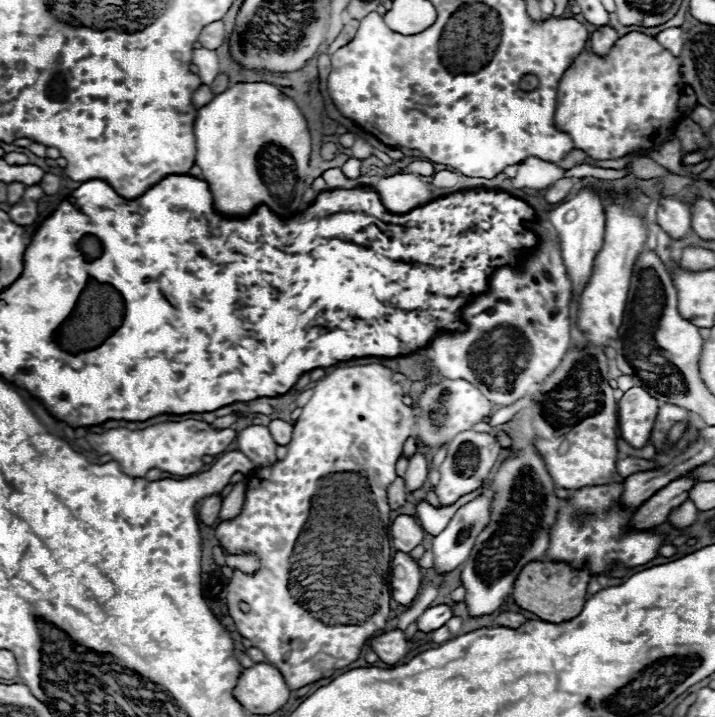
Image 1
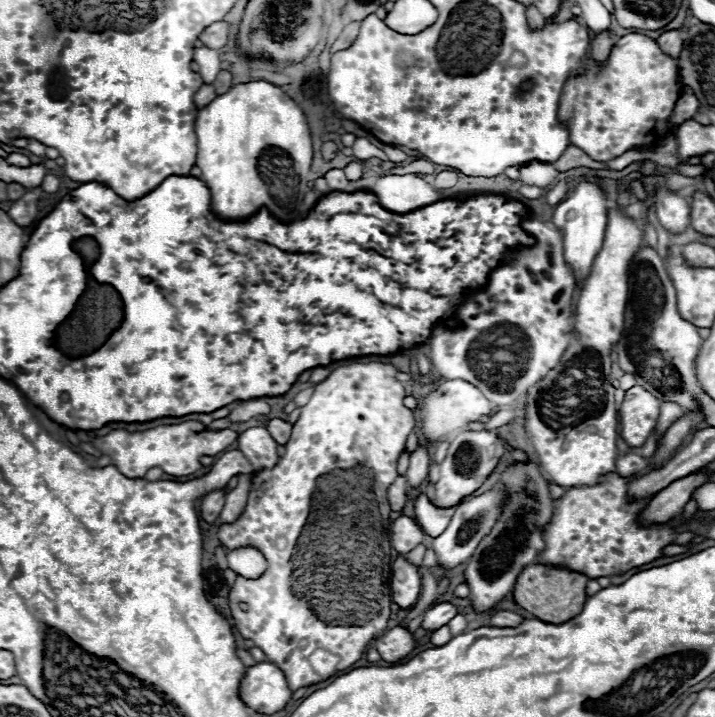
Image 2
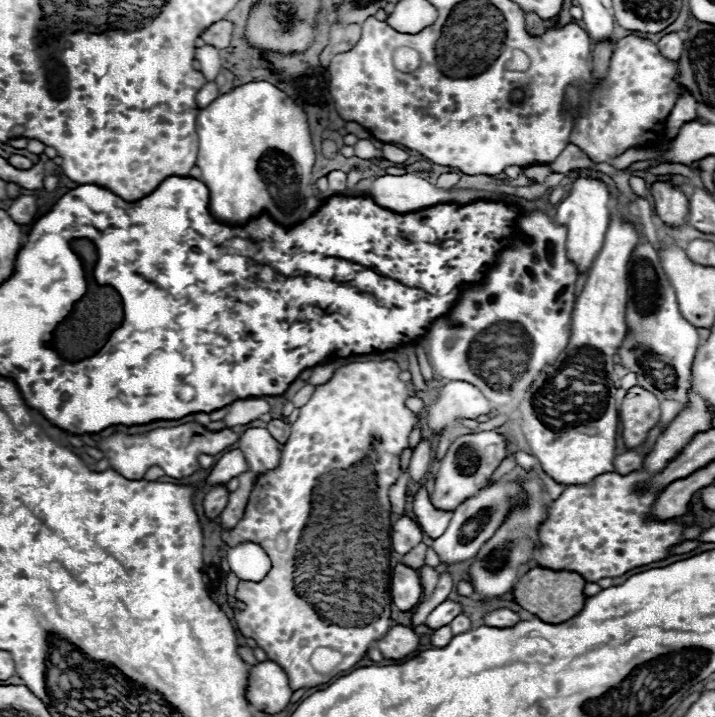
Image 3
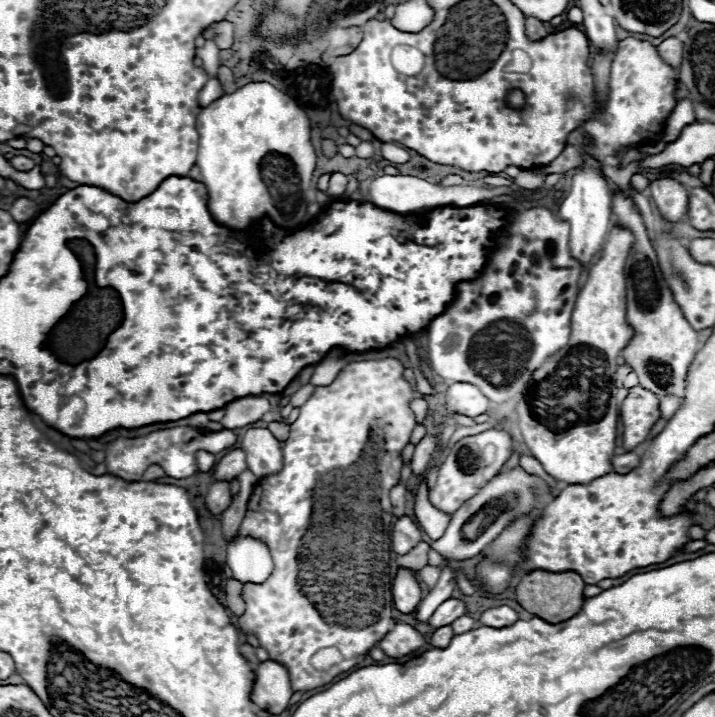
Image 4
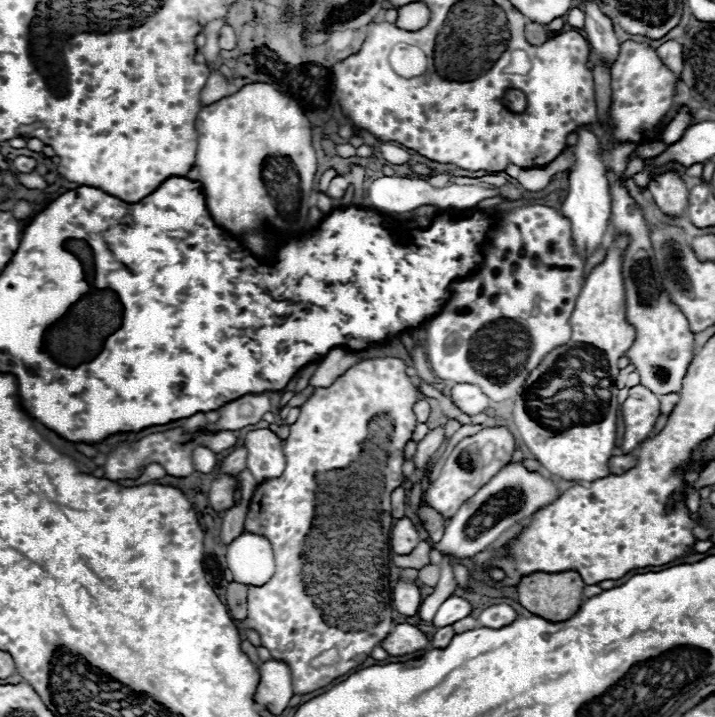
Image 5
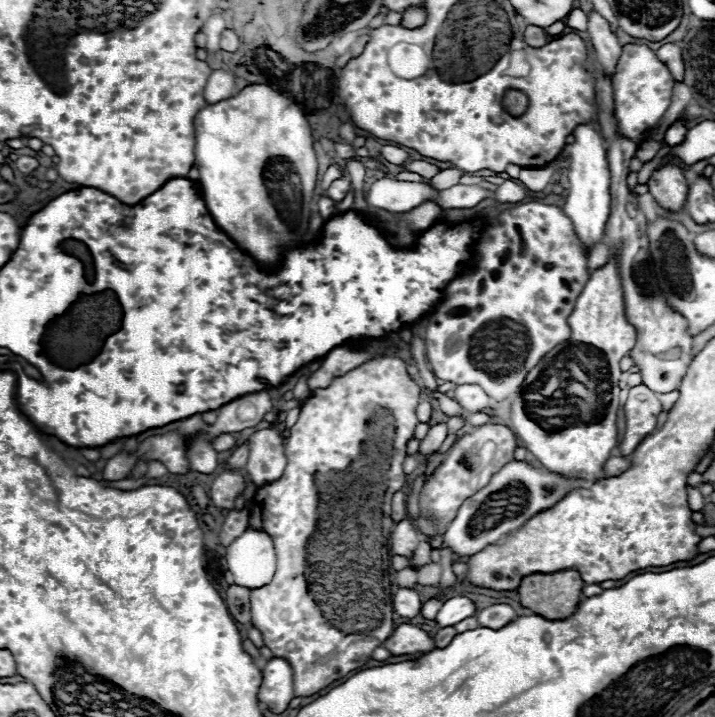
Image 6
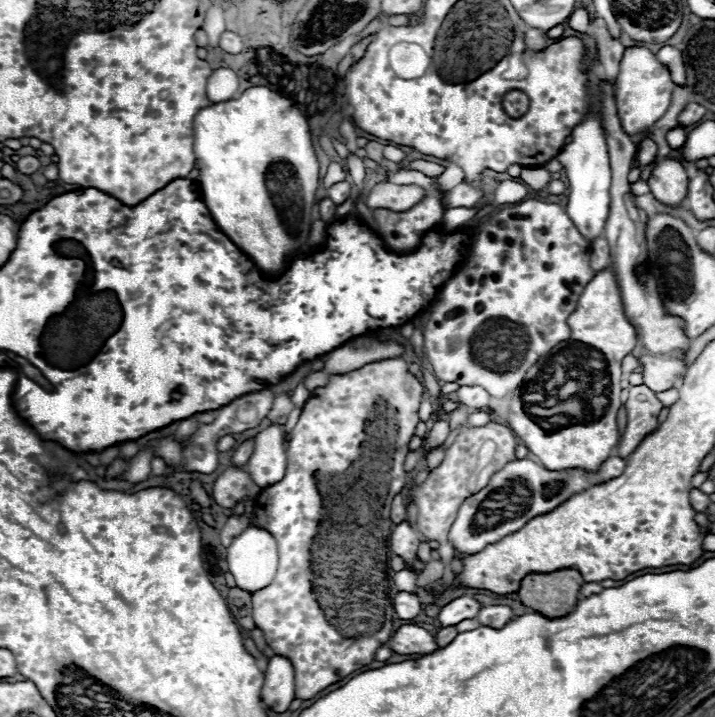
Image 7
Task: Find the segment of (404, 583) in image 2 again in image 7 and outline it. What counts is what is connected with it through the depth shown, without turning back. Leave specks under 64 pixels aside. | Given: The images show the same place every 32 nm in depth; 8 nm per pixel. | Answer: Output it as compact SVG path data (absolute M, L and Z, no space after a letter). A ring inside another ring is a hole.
M398 592L394 598L394 612L400 620L412 620L420 614L420 600L414 594Z

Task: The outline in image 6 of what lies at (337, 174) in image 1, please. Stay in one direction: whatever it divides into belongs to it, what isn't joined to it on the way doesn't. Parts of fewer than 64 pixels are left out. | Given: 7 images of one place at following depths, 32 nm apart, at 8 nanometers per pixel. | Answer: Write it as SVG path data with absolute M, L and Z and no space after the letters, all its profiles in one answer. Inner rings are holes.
M340 178L340 180L332 182L332 186L326 190L326 196L332 198L334 202L340 202L348 194L348 190L350 190L350 180L348 178Z

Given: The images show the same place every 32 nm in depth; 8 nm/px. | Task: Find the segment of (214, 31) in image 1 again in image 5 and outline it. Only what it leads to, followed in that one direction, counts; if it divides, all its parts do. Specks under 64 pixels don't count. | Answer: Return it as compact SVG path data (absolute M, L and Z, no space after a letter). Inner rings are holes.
M224 26L222 30L220 30L220 40L218 40L218 44L220 44L220 48L222 50L234 50L236 48L236 34L234 34L234 30L230 28L230 26Z

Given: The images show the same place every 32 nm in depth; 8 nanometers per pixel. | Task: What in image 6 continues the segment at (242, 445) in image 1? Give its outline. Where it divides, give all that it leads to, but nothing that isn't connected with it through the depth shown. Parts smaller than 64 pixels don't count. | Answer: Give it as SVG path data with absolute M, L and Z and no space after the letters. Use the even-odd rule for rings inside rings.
M276 428L258 430L248 438L250 456L246 462L246 472L252 476L256 486L278 480L286 468L284 438Z

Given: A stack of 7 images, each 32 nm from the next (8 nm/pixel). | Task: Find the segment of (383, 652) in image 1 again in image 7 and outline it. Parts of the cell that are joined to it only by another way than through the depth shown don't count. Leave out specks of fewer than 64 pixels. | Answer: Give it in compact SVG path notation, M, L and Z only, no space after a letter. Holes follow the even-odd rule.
M404 624L396 630L396 634L388 640L388 648L398 654L432 654L438 650L436 638L414 624Z

